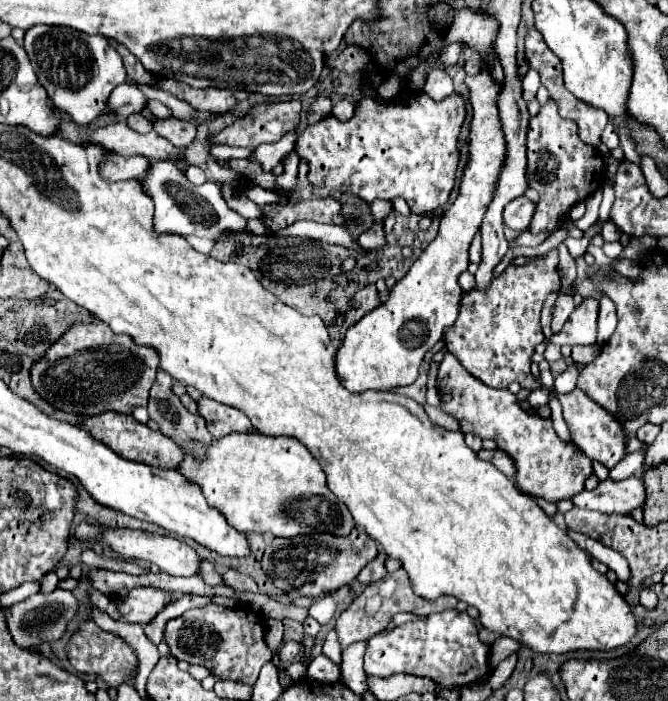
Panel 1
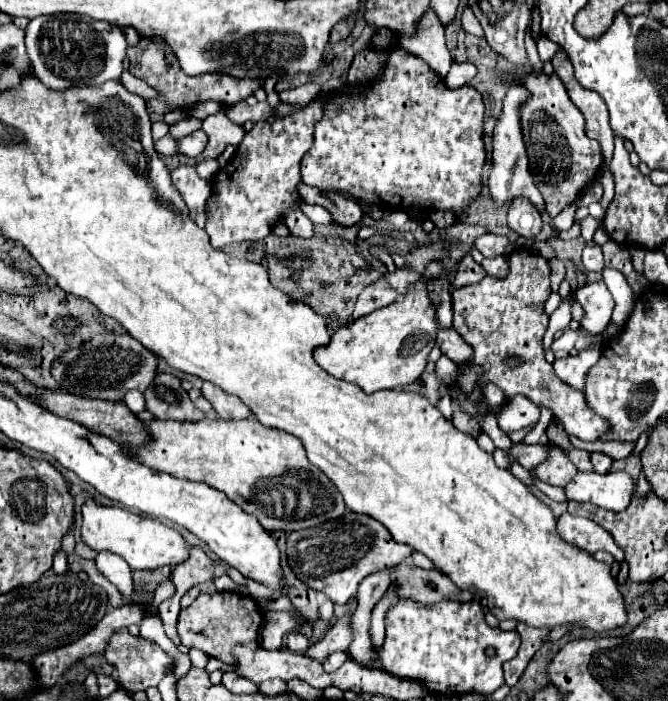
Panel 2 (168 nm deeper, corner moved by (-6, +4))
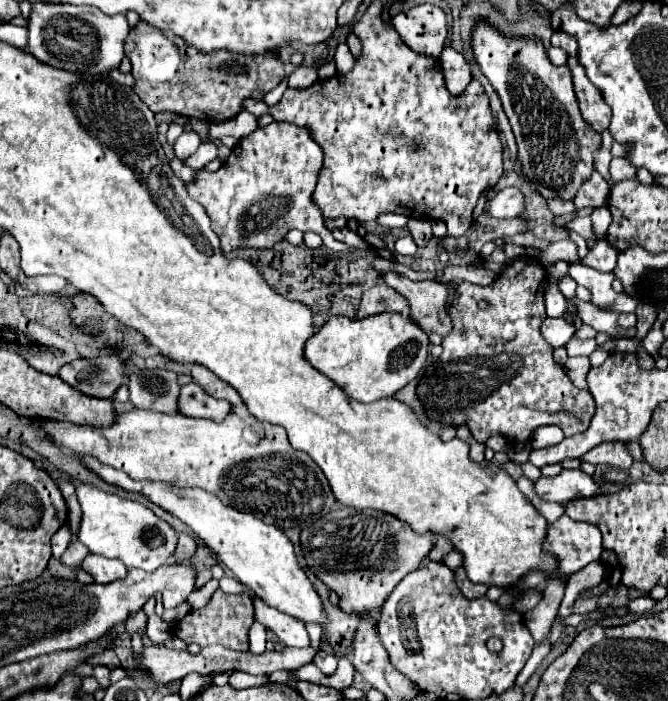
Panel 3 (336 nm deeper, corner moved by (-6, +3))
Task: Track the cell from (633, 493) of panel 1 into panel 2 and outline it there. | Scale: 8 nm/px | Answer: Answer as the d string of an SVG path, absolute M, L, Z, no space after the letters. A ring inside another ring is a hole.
M595 471L577 473L567 485L567 501L589 501L597 507L611 509L611 511L623 511L631 495L635 491L635 483L629 473L605 473L599 475Z

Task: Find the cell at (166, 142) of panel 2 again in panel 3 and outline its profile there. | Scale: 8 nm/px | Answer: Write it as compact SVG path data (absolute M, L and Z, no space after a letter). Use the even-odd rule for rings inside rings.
M187 130L187 132L183 132L183 134L175 140L175 144L173 144L175 156L177 156L179 160L185 160L187 156L191 156L191 154L199 148L199 144L201 144L201 138L199 138L193 130Z

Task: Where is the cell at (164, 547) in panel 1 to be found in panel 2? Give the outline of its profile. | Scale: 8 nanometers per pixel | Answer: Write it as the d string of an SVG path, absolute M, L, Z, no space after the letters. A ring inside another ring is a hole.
M87 499L83 503L83 525L81 525L81 539L93 549L93 551L111 551L121 555L133 571L143 569L157 569L163 565L175 567L177 563L185 561L185 555L189 551L189 545L181 537L181 533L165 523L159 523L157 519L143 517L137 513L131 513L121 507L109 507L99 505L95 499Z

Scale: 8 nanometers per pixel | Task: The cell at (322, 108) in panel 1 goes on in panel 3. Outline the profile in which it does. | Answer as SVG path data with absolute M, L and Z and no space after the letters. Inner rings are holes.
M271 122L269 126L257 128L257 132L241 138L217 172L205 168L197 170L197 180L187 184L187 192L207 210L213 232L221 240L223 254L237 248L273 248L273 244L283 240L293 228L305 232L303 242L309 248L319 248L323 238L323 246L337 252L351 252L355 248L333 238L323 224L321 210L313 204L311 194L321 164L323 152L313 140L309 128L289 122Z

